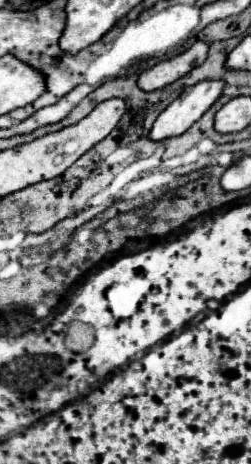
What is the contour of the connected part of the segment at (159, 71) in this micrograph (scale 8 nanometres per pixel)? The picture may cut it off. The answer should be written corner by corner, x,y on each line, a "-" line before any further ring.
196,41
192,47
188,47
184,53
168,59
168,61
160,61
154,67
146,69
140,77
138,77
138,87
142,91
156,91
162,89
174,81
178,81
180,77
184,77
190,69
194,69
196,65
204,63
208,55
208,43
204,41

